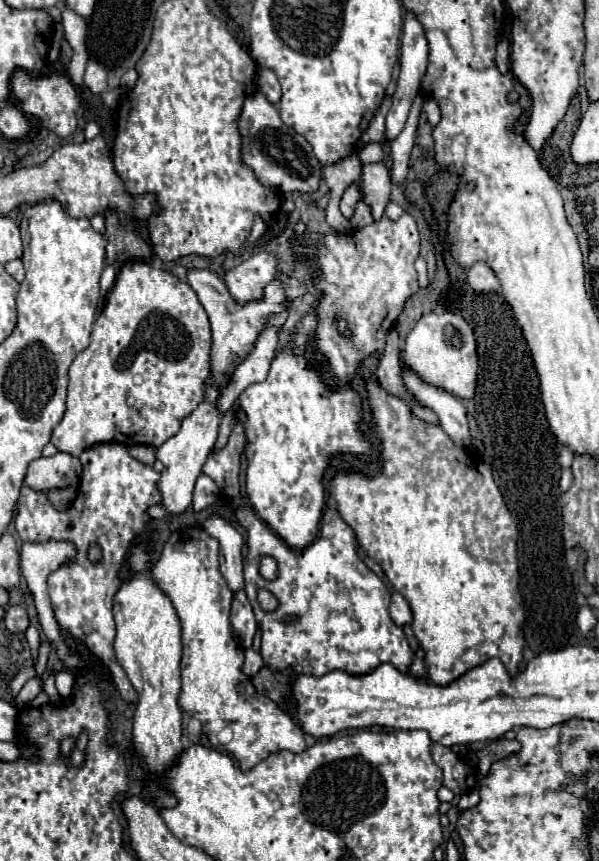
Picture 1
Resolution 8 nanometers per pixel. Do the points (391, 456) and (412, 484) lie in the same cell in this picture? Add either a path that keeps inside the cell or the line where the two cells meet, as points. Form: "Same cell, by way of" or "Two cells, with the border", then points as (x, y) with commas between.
Same cell, by way of (403, 469)

